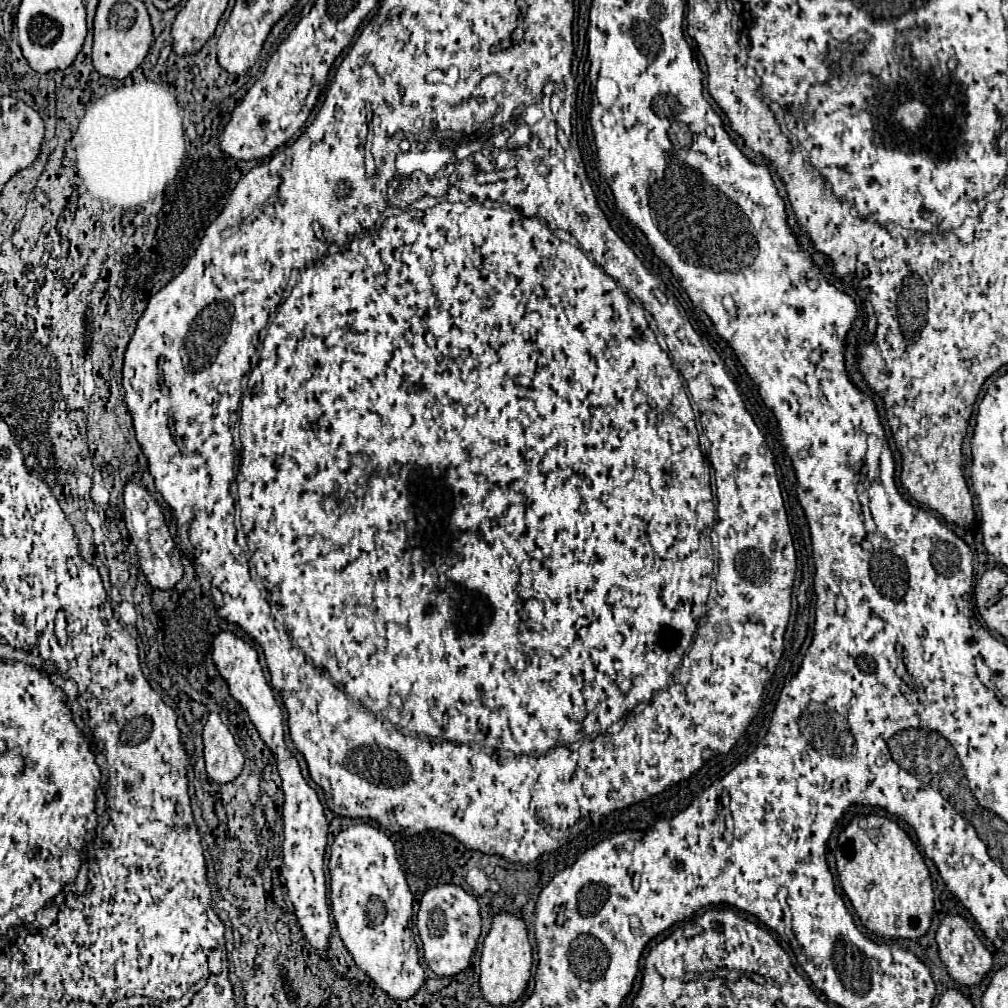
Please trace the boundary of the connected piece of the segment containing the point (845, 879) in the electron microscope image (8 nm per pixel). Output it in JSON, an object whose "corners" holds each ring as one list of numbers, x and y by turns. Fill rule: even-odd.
{"corners":[[879,815,853,817,839,835,835,859,841,887,869,931,887,939,917,939,927,933,933,915,929,869,911,837,895,821]]}

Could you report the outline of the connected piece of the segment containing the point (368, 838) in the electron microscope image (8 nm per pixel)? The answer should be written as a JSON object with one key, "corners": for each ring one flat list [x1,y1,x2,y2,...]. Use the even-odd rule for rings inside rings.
{"corners":[[367,823,343,829,331,845,329,879,335,925,357,967,363,969,389,997,413,997,425,977,423,967,419,965,413,933,405,933,409,931,413,913,413,895,397,861,393,841,385,831]]}

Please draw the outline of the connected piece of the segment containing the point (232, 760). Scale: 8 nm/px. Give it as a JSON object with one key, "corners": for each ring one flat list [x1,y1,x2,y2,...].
{"corners":[[209,713,209,719,203,727,203,743,207,775,215,783,233,781,243,769,243,753,229,727,223,725,219,713]]}

